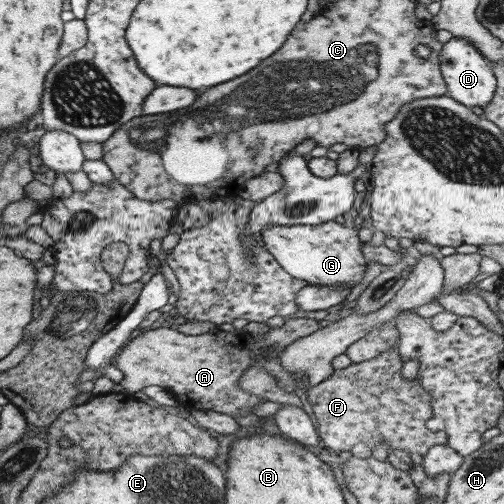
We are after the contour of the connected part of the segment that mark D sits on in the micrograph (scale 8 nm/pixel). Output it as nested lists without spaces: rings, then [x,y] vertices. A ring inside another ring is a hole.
[[[451,36],[442,44],[437,59],[439,59],[440,73],[445,81],[447,94],[454,102],[469,108],[487,106],[495,92],[496,80],[487,60],[473,48],[471,42],[467,42],[467,38]]]

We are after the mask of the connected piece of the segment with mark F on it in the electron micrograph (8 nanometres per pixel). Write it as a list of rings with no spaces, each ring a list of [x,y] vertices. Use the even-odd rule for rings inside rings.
[[[397,345],[393,346],[389,348],[389,350],[383,350],[383,352],[377,354],[376,358],[361,362],[359,364],[348,365],[342,370],[334,370],[329,378],[325,378],[325,380],[322,380],[321,382],[319,382],[319,384],[310,387],[304,394],[304,397],[307,398],[307,402],[309,402],[311,410],[313,411],[312,416],[315,417],[315,420],[317,420],[317,423],[315,424],[317,426],[316,434],[327,448],[331,448],[331,450],[335,451],[349,451],[354,444],[357,444],[357,442],[363,442],[363,444],[366,444],[370,448],[370,450],[374,450],[375,446],[378,443],[385,442],[388,447],[388,452],[391,452],[393,449],[396,448],[397,450],[403,450],[403,452],[407,452],[408,454],[411,454],[412,452],[417,452],[417,454],[423,456],[425,455],[425,453],[427,453],[427,449],[429,449],[430,446],[447,442],[446,435],[441,430],[431,431],[427,427],[427,423],[432,415],[432,410],[430,406],[430,394],[421,386],[421,384],[419,384],[419,380],[416,380],[416,378],[413,378],[413,380],[405,380],[401,376],[400,369],[403,363],[401,363],[401,356],[399,356],[397,348]]]

